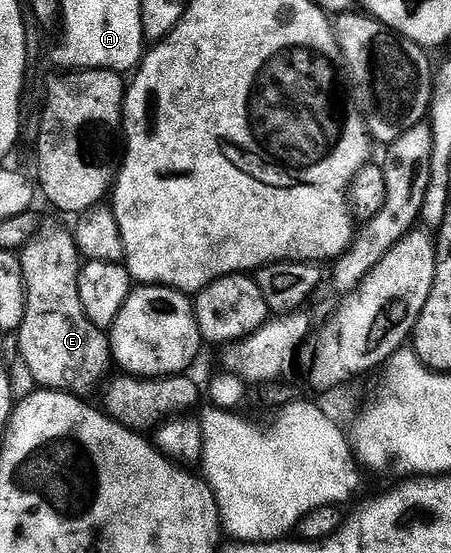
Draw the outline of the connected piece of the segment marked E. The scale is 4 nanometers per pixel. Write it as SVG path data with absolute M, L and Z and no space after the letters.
M46 221L33 230L30 242L20 249L22 278L26 284L26 314L21 329L17 330L18 353L20 361L28 370L38 387L57 389L59 391L78 391L89 377L96 377L111 368L112 354L107 334L90 322L80 303L78 291L78 275L80 272L80 254L74 234L69 228L57 225L54 221Z

